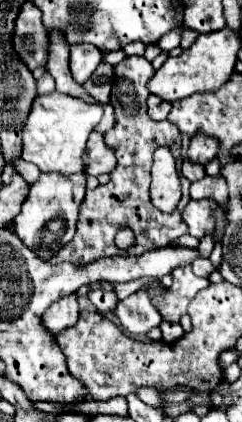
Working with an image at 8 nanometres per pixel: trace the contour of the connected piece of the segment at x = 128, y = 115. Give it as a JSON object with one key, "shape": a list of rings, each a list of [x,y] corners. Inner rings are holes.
{"shape":[[[125,57],[121,63],[113,67],[115,71],[115,85],[111,89],[111,99],[109,103],[115,109],[115,125],[105,133],[107,145],[115,147],[117,153],[117,167],[111,171],[111,179],[107,185],[99,185],[95,189],[89,189],[85,195],[85,201],[81,203],[79,209],[79,219],[77,219],[77,231],[73,241],[63,245],[59,253],[53,257],[51,263],[63,263],[69,261],[73,265],[89,265],[93,261],[111,257],[111,255],[123,255],[113,243],[115,233],[121,227],[131,227],[135,233],[135,245],[139,251],[131,251],[135,255],[141,255],[143,251],[149,249],[159,249],[161,245],[169,245],[171,241],[179,239],[181,235],[187,233],[187,225],[181,219],[181,211],[185,203],[189,201],[189,191],[183,191],[181,203],[173,213],[163,213],[155,209],[149,197],[149,167],[151,167],[151,157],[153,151],[161,145],[167,145],[171,149],[179,149],[179,131],[173,123],[169,121],[153,121],[147,117],[145,101],[149,91],[145,89],[145,83],[149,77],[155,73],[151,63],[145,57]]]}

